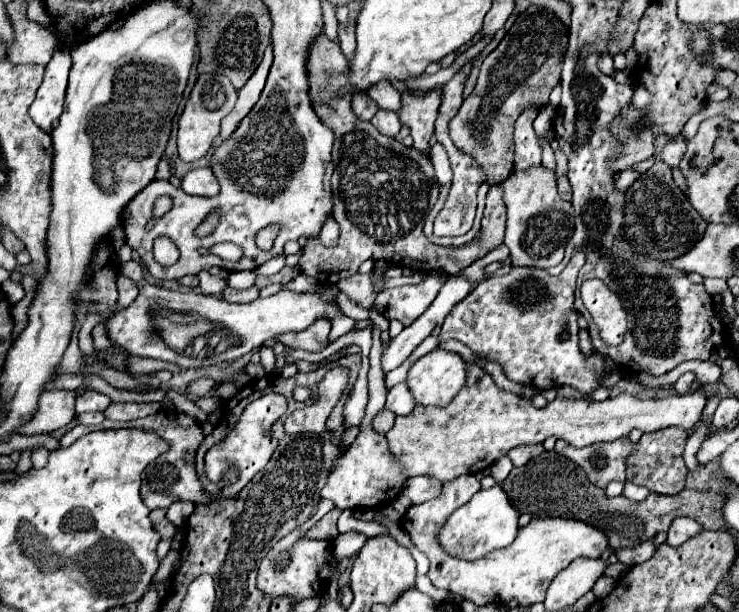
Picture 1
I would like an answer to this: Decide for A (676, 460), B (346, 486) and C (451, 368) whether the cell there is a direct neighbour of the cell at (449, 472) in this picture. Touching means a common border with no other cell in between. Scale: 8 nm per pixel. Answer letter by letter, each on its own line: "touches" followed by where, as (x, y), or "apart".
A: touches (666, 427)
B: touches (395, 457)
C: touches (454, 396)

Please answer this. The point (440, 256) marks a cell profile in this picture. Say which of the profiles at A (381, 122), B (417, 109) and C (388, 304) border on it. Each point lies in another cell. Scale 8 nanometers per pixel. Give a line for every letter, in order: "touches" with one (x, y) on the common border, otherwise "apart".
A: touches (379, 131)
B: touches (420, 151)
C: touches (436, 270)

